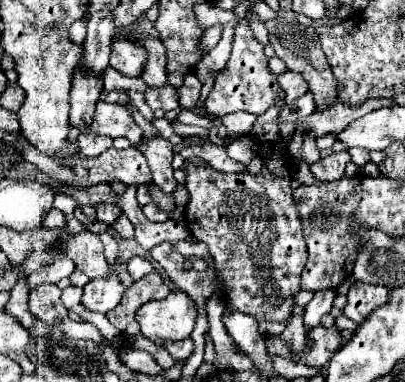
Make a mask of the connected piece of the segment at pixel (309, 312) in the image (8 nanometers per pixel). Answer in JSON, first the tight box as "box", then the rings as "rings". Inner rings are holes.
{"box":[304,290,336,350],"rings":[[[320,290],[308,302],[308,306],[304,310],[304,330],[306,330],[306,346],[304,346],[304,350],[310,350],[310,346],[312,346],[312,340],[310,340],[308,332],[320,324],[320,318],[324,314],[330,312],[334,298],[336,298],[336,292],[334,290]]]}

